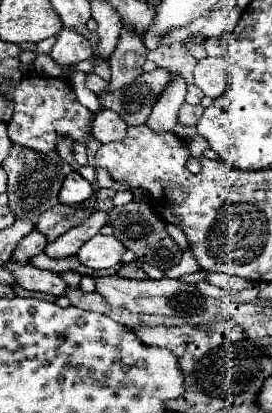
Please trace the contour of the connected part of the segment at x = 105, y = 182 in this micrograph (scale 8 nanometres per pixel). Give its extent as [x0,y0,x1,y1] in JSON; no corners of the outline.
[94,170,124,190]

